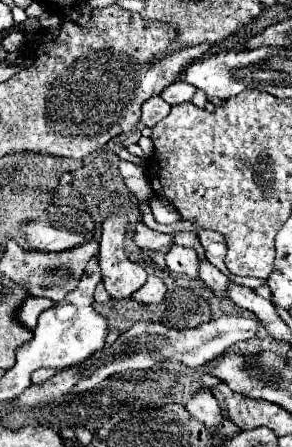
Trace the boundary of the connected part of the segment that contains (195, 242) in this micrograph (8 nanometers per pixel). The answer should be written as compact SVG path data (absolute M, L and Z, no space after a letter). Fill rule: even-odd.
M177 232L173 234L173 237L175 244L193 248L196 251L199 259L203 259L206 257L205 249L203 248L198 237L194 233Z

